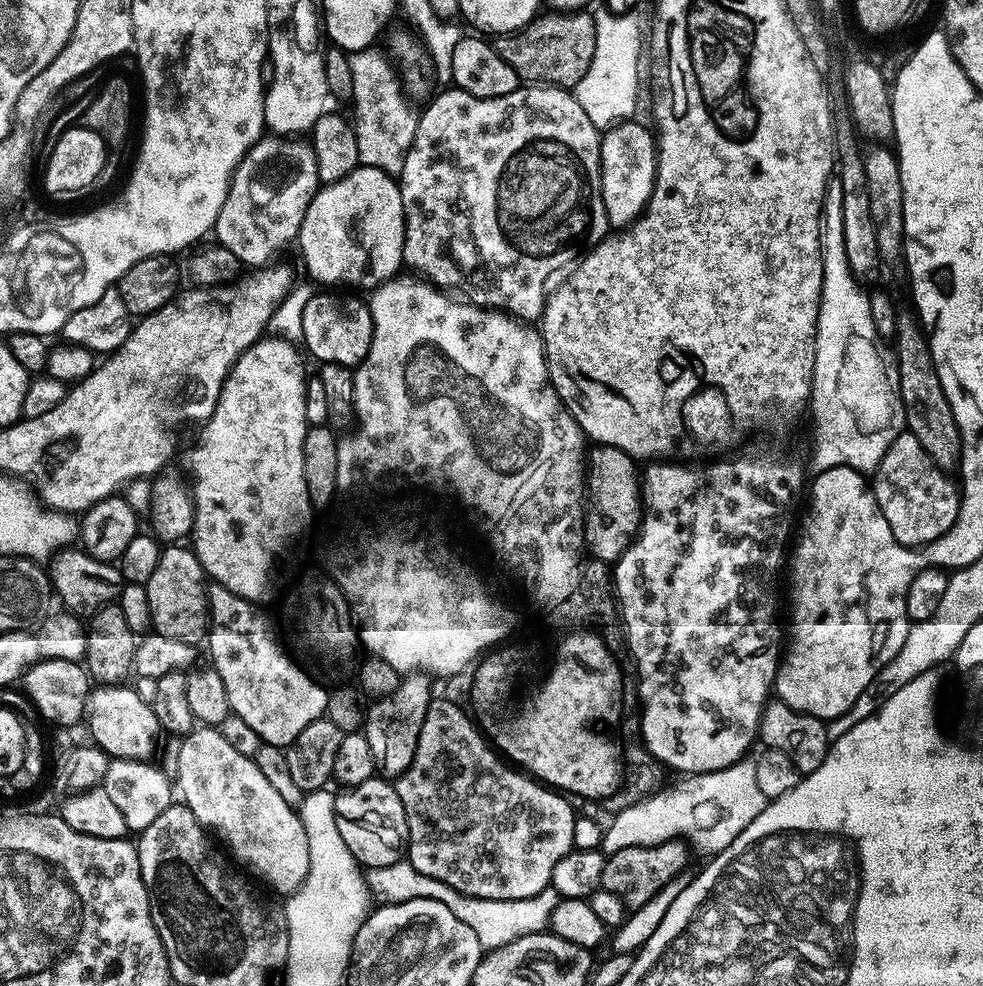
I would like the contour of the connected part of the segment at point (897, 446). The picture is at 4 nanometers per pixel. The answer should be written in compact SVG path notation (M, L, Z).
M905 430L894 438L871 477L870 487L898 543L919 548L921 544L934 542L934 538L954 526L961 491L957 481L948 476L951 475L931 460L914 434Z

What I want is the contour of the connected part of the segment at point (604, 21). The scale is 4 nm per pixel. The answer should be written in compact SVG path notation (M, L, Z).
M604 6L595 9L594 15L594 58L590 58L590 70L582 74L575 86L574 95L578 106L586 110L586 118L590 118L596 128L607 130L637 115L636 107L640 104L640 20L635 11L617 14Z

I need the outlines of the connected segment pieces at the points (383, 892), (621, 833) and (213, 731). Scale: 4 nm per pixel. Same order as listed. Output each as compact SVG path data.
M407 859L390 866L367 869L366 885L371 899L377 905L430 898L434 902L442 902L442 906L450 906L451 912L460 921L466 922L466 926L470 926L474 934L478 934L478 942L484 950L502 948L528 934L545 931L551 925L552 915L562 899L551 886L544 888L536 896L521 900L482 900L464 896L458 890L446 886L446 882L438 882L438 878L426 878L426 874L414 870Z
M751 759L739 760L734 766L717 772L707 772L698 776L685 775L681 784L665 786L653 796L615 813L611 817L612 825L605 827L603 851L611 854L626 850L630 846L654 846L667 840L687 838L694 840L702 851L715 854L726 850L758 814L762 814L760 795L762 790L756 788L757 776L752 776L752 788L744 788L748 772L754 772L755 763Z
M197 726L193 728L187 736L183 737L183 739L179 741L179 744L180 749L176 752L176 776L174 772L174 784L178 789L179 799L189 810L191 810L194 814L194 818L198 818L200 825L202 825L209 833L214 834L215 839L227 849L230 856L230 851L232 851L233 857L231 856L231 859L233 861L241 860L241 862L249 868L247 871L251 873L253 877L256 875L258 879L265 880L274 891L281 892L281 897L287 898L291 896L293 892L296 892L302 886L306 874L308 873L308 867L310 866L310 850L306 846L306 830L300 821L299 811L297 811L293 805L288 804L286 798L282 798L282 794L278 794L278 790L274 790L274 786L270 786L270 781L264 777L262 770L258 770L258 766L253 757L247 756L246 754L238 754L238 750L234 750L234 746L230 746L230 742L226 742L226 738L222 738L219 727Z

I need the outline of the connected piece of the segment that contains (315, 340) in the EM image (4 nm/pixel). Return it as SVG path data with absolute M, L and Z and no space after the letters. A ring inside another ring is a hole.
M336 290L320 291L313 294L302 313L302 344L320 364L340 364L343 368L355 369L366 358L372 341L372 315L368 305L356 296L339 296Z

